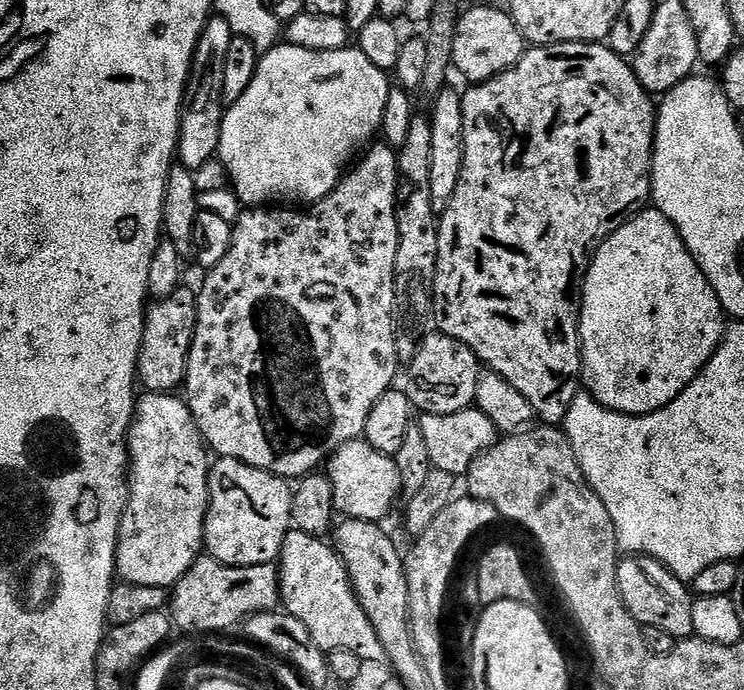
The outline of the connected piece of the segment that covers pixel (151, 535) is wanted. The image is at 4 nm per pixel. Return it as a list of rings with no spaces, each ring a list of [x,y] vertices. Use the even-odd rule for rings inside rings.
[[[145,391],[137,399],[136,409],[132,411],[132,424],[128,428],[128,505],[120,523],[120,537],[116,543],[116,574],[123,583],[158,586],[170,590],[180,581],[182,574],[190,570],[194,561],[200,559],[204,548],[204,520],[208,516],[208,474],[210,471],[208,456],[210,457],[209,449],[200,437],[200,431],[190,414],[187,403],[179,395]]]

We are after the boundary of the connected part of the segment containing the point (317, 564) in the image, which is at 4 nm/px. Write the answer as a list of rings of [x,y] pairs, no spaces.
[[[289,530],[278,567],[283,611],[298,618],[306,630],[310,630],[314,642],[325,654],[334,650],[354,650],[365,662],[384,660],[382,642],[378,642],[378,634],[358,602],[342,558],[327,539]]]

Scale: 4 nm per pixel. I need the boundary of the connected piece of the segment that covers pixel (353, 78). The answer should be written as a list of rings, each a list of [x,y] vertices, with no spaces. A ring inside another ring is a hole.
[[[284,42],[263,53],[250,86],[246,86],[246,94],[242,94],[242,98],[231,101],[227,105],[224,121],[222,121],[218,159],[224,164],[230,188],[236,191],[237,198],[242,202],[241,205],[272,206],[277,202],[287,202],[292,206],[307,206],[329,196],[336,189],[336,184],[344,175],[353,157],[365,146],[371,145],[374,140],[372,135],[377,135],[380,132],[380,123],[382,122],[382,114],[386,110],[389,87],[389,73],[385,69],[374,66],[374,62],[370,62],[370,58],[366,58],[366,54],[362,54],[359,47],[356,46],[319,52],[318,50],[302,50],[298,46]]]

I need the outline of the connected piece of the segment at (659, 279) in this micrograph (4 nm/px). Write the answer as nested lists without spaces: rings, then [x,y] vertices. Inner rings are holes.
[[[655,206],[645,207],[600,243],[600,247],[592,254],[588,272],[584,276],[580,298],[580,366],[583,387],[603,408],[630,417],[645,416],[654,410],[665,408],[667,404],[674,402],[674,398],[678,398],[678,394],[682,394],[682,390],[686,390],[686,386],[690,386],[690,382],[694,382],[694,378],[704,369],[708,359],[715,354],[720,341],[724,339],[726,331],[724,320],[726,321],[726,313],[718,302],[718,294],[714,294],[706,274],[702,274],[698,262],[694,262],[686,242],[682,242],[670,218],[666,218],[666,214],[659,212]]]

